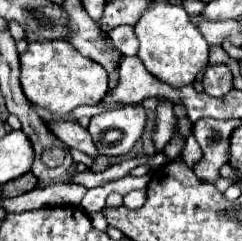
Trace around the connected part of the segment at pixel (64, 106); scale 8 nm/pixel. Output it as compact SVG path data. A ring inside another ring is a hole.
M48 41L48 43L28 43L28 49L20 55L20 85L24 89L24 95L30 103L48 109L54 115L66 117L72 109L80 105L96 105L108 91L108 73L104 67L100 67L96 61L80 55L70 43L62 41Z

